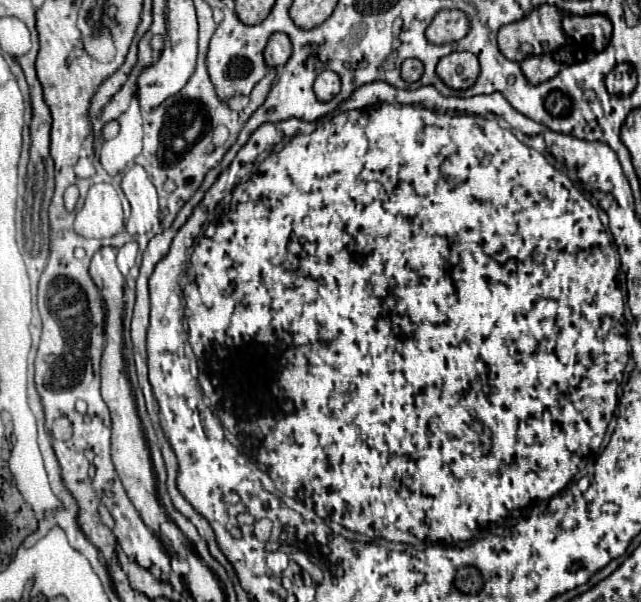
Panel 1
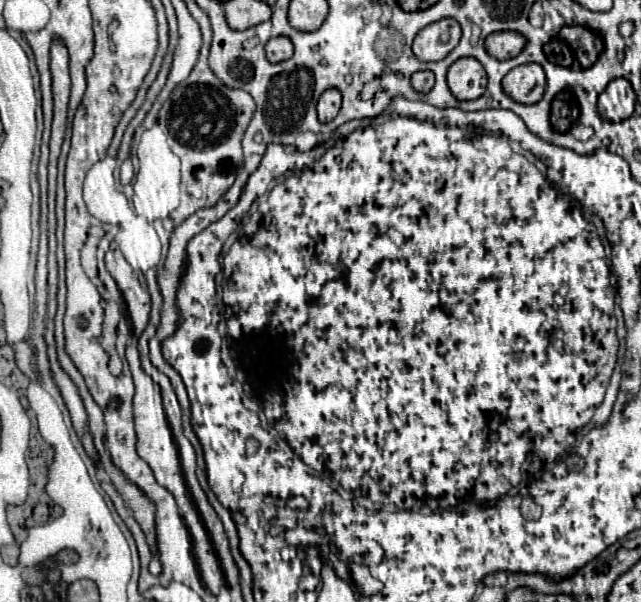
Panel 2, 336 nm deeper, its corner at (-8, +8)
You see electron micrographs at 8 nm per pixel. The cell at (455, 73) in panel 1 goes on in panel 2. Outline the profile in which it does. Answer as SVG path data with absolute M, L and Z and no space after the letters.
M460 57L448 69L448 85L456 99L478 99L486 91L486 71L474 57Z

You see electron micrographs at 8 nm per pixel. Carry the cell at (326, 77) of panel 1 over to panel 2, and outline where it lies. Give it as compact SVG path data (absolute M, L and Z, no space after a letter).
M332 87L332 89L326 89L326 91L322 93L320 101L318 101L318 119L320 119L322 123L332 121L332 119L338 115L340 105L342 105L342 95L340 95L340 91L334 89L334 87Z

